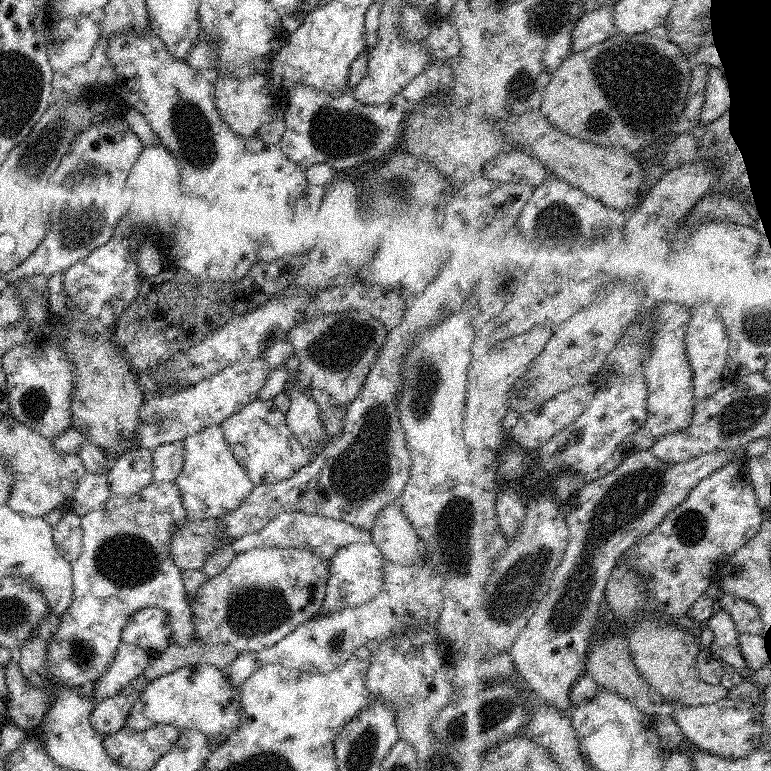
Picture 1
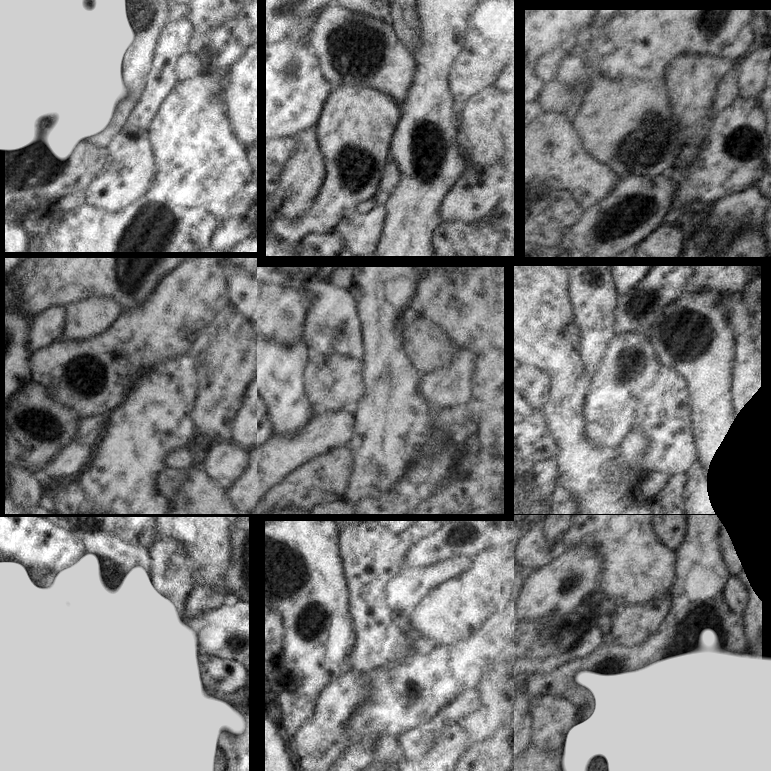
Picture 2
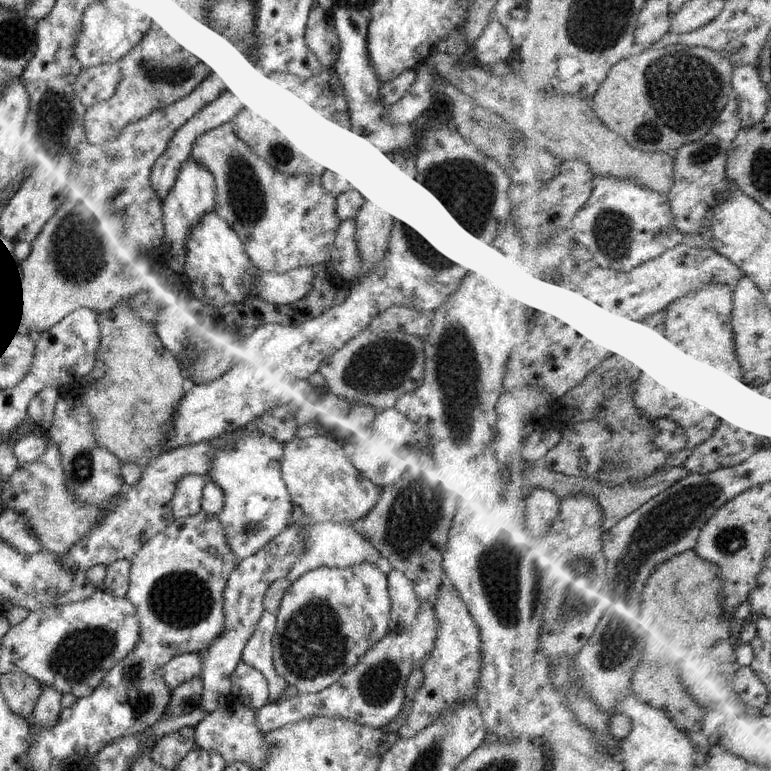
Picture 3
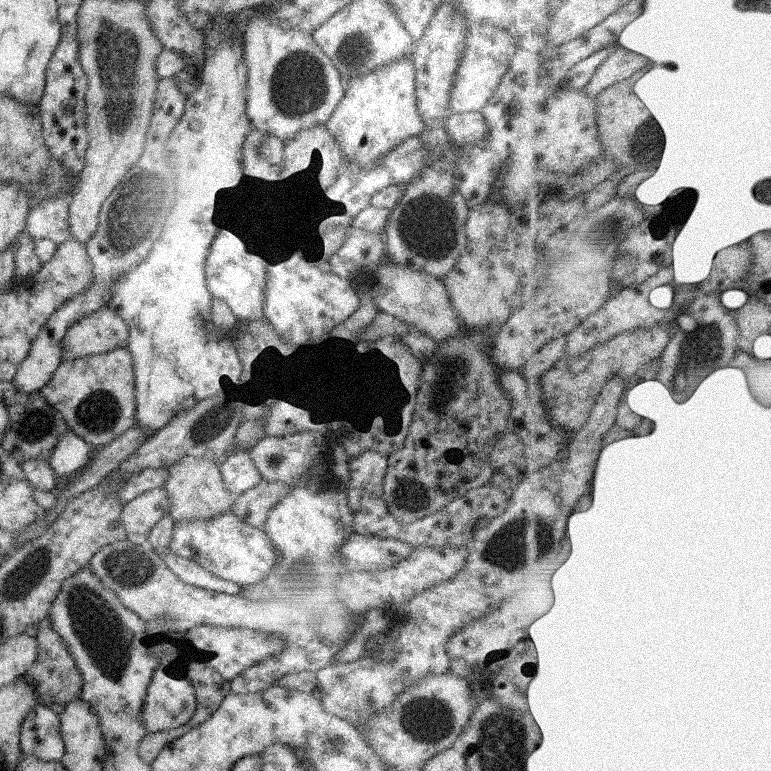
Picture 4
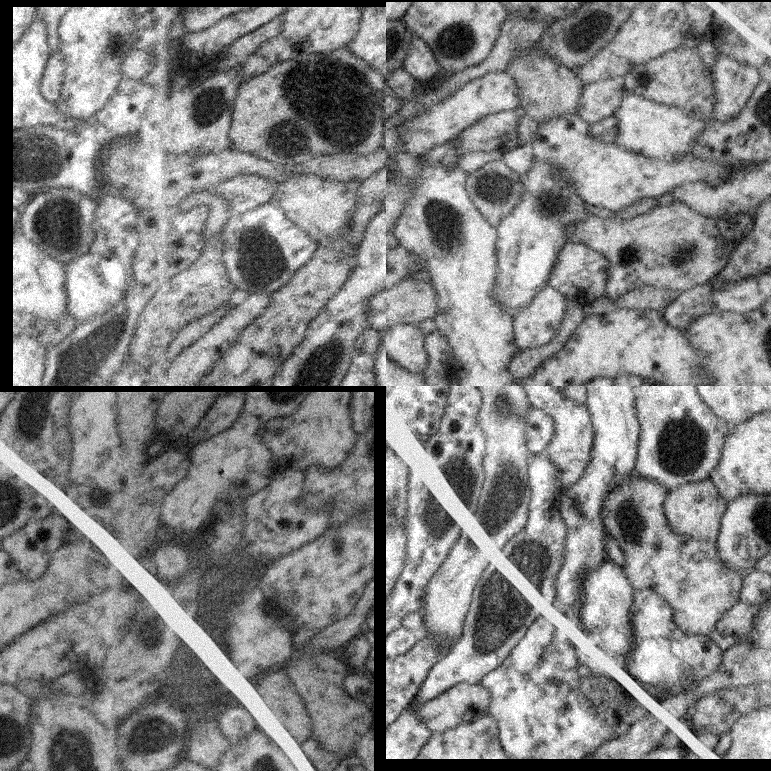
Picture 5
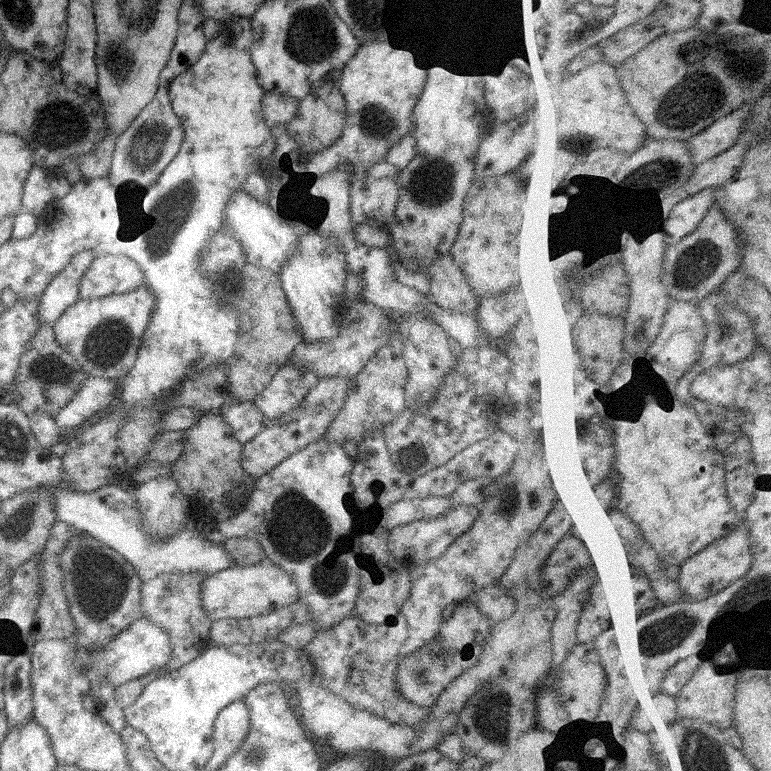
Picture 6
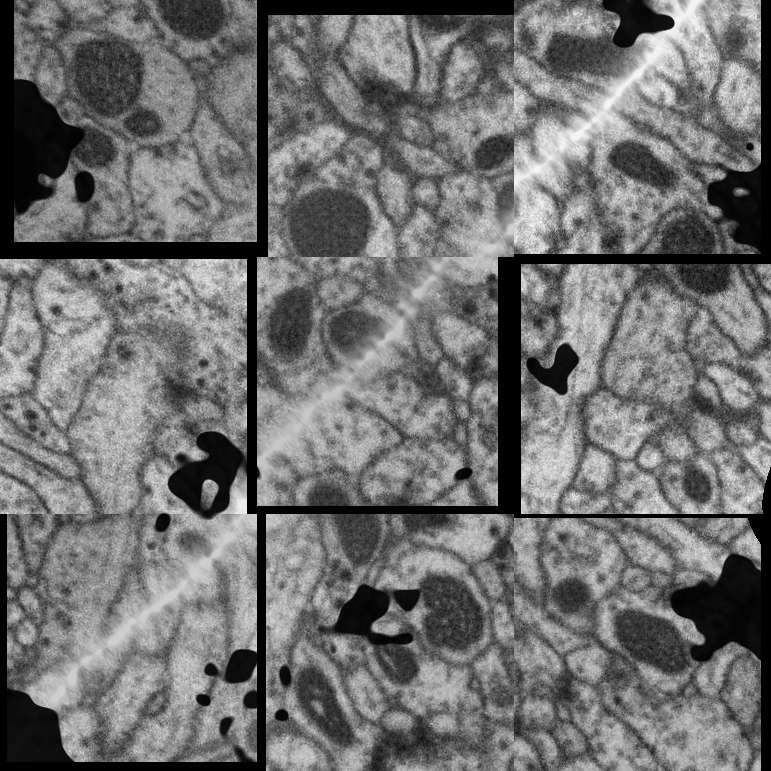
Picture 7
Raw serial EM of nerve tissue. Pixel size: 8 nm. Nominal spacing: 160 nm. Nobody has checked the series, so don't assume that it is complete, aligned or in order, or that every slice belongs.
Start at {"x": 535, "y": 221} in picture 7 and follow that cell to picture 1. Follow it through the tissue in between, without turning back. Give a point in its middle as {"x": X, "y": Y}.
{"x": 205, "y": 242}

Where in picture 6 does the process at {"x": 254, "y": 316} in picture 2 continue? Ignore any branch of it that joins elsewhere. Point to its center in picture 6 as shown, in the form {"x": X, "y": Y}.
{"x": 267, "y": 240}

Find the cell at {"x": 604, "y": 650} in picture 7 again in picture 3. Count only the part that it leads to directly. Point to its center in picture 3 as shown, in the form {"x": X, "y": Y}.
{"x": 187, "y": 668}

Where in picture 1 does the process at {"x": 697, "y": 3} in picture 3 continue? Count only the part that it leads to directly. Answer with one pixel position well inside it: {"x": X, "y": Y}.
{"x": 642, "y": 13}

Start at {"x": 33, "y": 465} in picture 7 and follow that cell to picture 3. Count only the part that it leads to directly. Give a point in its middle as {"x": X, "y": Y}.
{"x": 668, "y": 526}

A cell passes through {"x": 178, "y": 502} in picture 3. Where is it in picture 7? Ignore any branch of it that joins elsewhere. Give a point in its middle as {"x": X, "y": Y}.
{"x": 598, "y": 470}

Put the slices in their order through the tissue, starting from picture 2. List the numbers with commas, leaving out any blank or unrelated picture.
2, 6, 4, 5, 1, 3, 7

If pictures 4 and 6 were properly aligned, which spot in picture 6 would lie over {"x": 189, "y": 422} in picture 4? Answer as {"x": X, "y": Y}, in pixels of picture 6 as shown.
{"x": 189, "y": 369}

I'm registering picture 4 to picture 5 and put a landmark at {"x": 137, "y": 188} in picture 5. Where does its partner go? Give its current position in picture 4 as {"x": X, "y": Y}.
{"x": 506, "y": 188}

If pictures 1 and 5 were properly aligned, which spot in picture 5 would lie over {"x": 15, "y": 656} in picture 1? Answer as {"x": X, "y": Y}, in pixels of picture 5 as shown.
{"x": 435, "y": 304}

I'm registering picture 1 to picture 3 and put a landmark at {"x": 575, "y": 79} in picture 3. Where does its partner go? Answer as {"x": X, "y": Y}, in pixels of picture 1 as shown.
{"x": 522, "y": 75}

